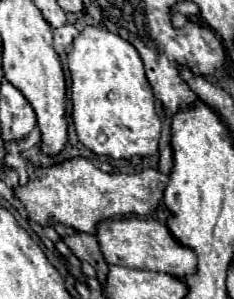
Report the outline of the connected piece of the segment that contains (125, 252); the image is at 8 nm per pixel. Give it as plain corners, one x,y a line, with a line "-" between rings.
123,219
103,221
97,225
95,237
101,243
101,251
111,265
123,265
133,269
149,269
169,273
173,277
193,275
197,271
197,255
193,249
179,243
165,223
155,219

